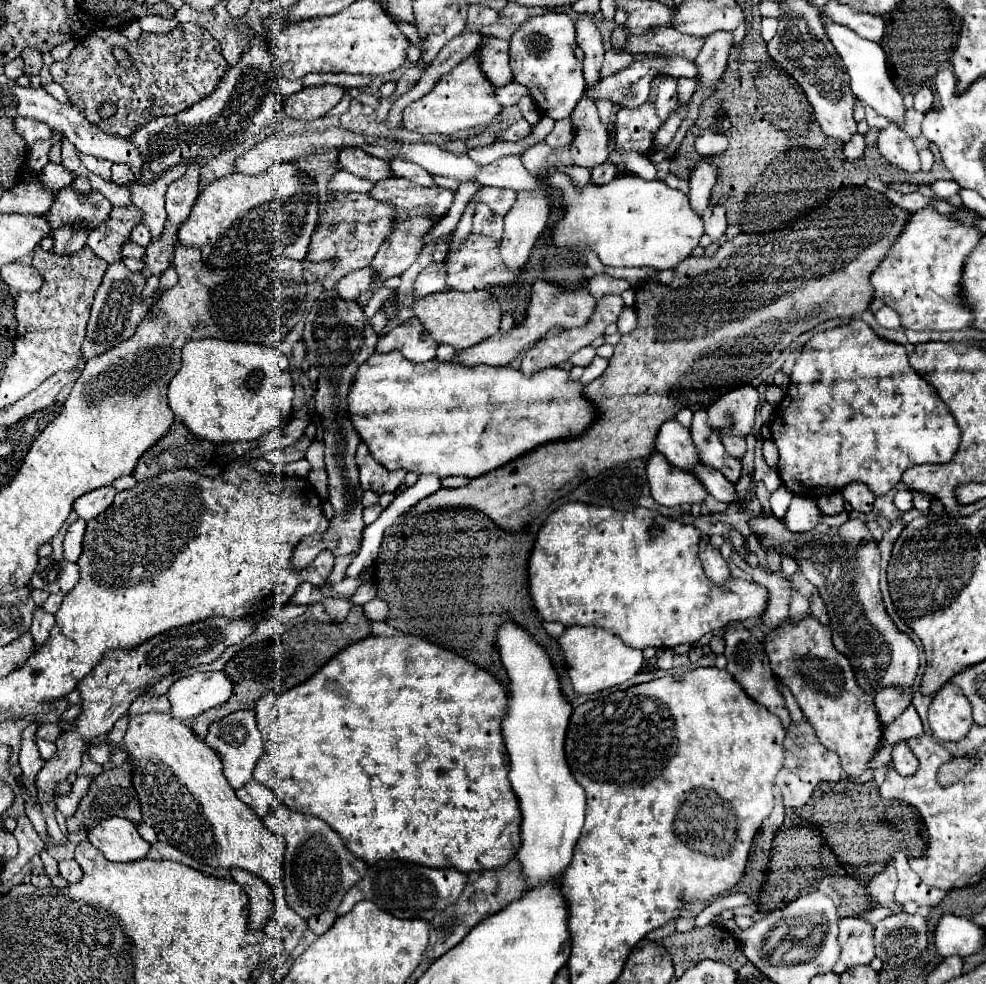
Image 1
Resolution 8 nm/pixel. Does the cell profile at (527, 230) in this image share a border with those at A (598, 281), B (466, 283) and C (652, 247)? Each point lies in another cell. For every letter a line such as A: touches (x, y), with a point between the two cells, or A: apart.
A: apart
B: touches (502, 262)
C: touches (535, 191)

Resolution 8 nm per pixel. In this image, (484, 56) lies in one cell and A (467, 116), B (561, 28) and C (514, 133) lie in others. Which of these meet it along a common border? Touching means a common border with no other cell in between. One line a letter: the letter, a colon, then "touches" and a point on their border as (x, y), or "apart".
A: touches (483, 72)
B: touches (509, 63)
C: apart

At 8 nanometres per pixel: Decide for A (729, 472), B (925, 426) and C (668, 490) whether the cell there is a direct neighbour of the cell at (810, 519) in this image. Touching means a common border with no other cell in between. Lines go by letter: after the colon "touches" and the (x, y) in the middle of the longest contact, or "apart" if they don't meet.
A: apart
B: touches (804, 496)
C: apart

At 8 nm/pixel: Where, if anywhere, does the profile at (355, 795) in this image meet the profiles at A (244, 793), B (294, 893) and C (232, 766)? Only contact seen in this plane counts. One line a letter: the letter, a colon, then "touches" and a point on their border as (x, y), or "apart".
A: touches (269, 788)
B: touches (331, 828)
C: touches (262, 754)

